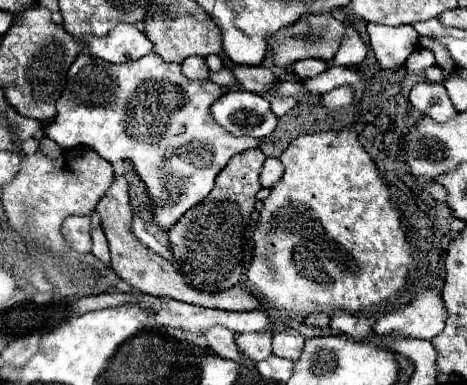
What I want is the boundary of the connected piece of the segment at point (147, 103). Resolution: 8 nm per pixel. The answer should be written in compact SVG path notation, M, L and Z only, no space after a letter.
M81 53L67 73L65 91L55 103L57 117L45 127L45 135L63 149L87 145L107 161L131 161L137 175L147 187L147 195L151 197L155 223L163 231L169 231L179 217L183 217L191 207L195 207L211 193L215 177L233 155L243 153L245 149L275 143L275 139L251 139L227 133L211 117L211 105L221 99L223 93L227 93L227 89L209 79L187 79L181 73L181 65L165 63L157 53L149 53L137 61L123 65L113 65Z

